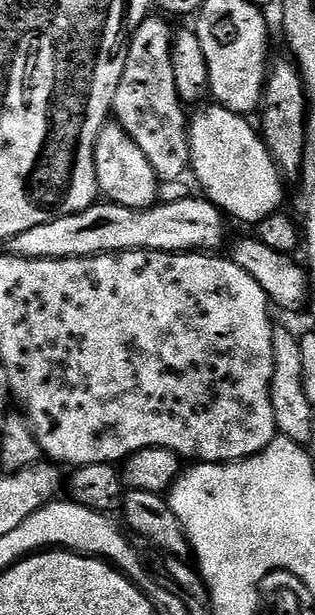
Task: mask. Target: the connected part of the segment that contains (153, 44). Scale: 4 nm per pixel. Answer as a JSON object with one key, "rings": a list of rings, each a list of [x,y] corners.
{"rings":[[[150,16],[143,20],[143,24],[132,27],[129,51],[123,68],[123,80],[119,80],[119,88],[115,92],[111,114],[127,132],[127,136],[131,136],[135,144],[139,144],[143,156],[151,160],[151,168],[155,168],[158,179],[161,182],[175,182],[184,179],[191,166],[189,118],[187,113],[185,114],[186,107],[175,88],[175,68],[171,68],[174,31],[169,30],[168,24],[164,22],[166,19],[161,18]]]}

